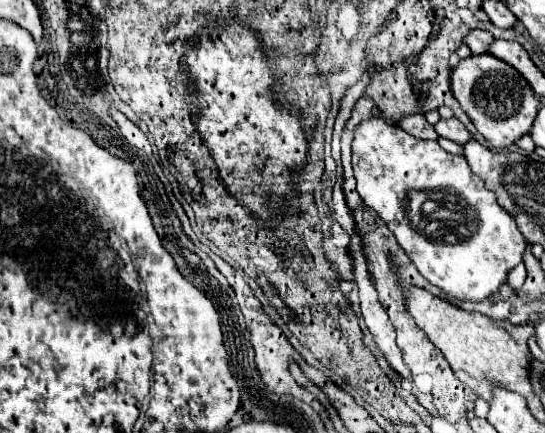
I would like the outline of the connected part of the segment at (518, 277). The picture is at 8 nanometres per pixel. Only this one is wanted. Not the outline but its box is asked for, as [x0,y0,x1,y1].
[507,263,525,289]

